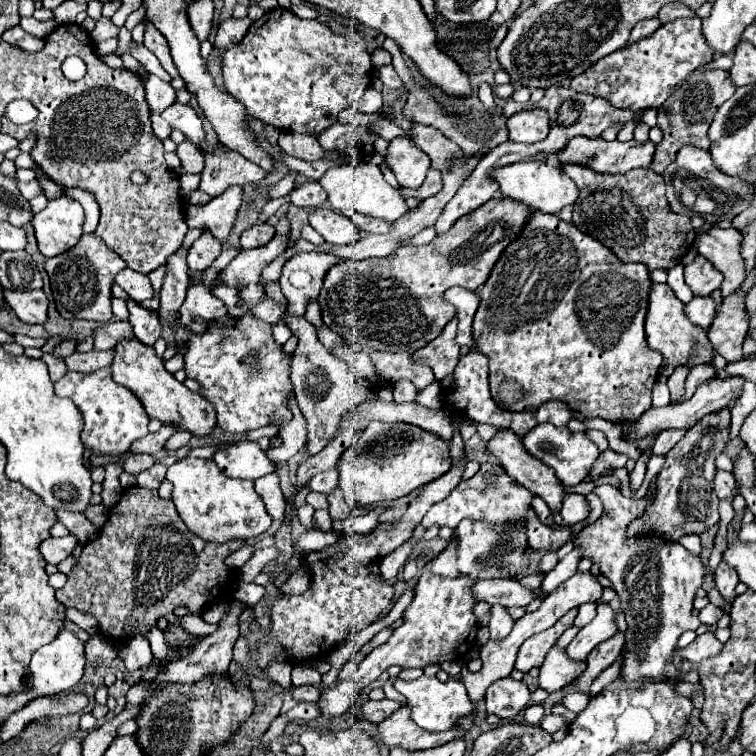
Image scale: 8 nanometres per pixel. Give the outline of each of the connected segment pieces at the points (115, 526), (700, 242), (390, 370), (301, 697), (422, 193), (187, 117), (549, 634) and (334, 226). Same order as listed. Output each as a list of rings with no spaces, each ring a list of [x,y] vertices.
[[[131,486],[123,490],[121,500],[109,510],[109,518],[99,532],[99,538],[85,544],[79,554],[77,564],[67,574],[67,584],[57,590],[57,600],[67,608],[77,608],[81,612],[91,612],[105,636],[121,640],[121,636],[145,634],[159,616],[165,616],[175,606],[187,606],[193,614],[201,614],[205,604],[221,598],[233,586],[233,574],[223,564],[223,560],[241,548],[245,542],[231,540],[227,544],[211,544],[189,532],[189,528],[179,518],[171,500],[159,498],[157,490]]]
[[[713,228],[705,234],[699,234],[695,244],[697,244],[697,250],[699,254],[703,254],[723,276],[723,284],[721,284],[721,297],[722,299],[729,296],[733,290],[737,290],[741,286],[741,282],[745,280],[745,260],[741,256],[741,242],[743,242],[743,236],[739,230],[735,228],[727,228],[727,230],[721,230],[721,228]]]
[[[371,348],[365,352],[369,354],[375,372],[383,378],[389,390],[393,390],[399,380],[411,380],[417,392],[425,390],[429,384],[435,382],[429,366],[413,362],[413,352],[377,352]]]
[[[299,686],[293,690],[293,698],[297,702],[317,702],[321,698],[321,692],[315,686]]]
[[[429,168],[429,174],[427,174],[427,180],[423,182],[423,186],[421,186],[421,188],[417,188],[415,192],[407,192],[407,190],[403,190],[403,196],[417,196],[417,198],[425,200],[425,198],[431,198],[431,196],[439,194],[439,192],[441,192],[441,188],[443,188],[441,174],[439,174],[439,172],[435,172],[433,168]]]
[[[173,102],[163,114],[161,114],[173,128],[179,128],[185,132],[187,140],[195,142],[197,146],[203,146],[203,126],[201,126],[201,118],[197,116],[197,112],[191,106]]]
[[[571,608],[571,612],[567,612],[567,616],[563,616],[551,628],[547,628],[547,632],[539,632],[539,636],[527,638],[519,648],[515,668],[521,670],[521,672],[529,672],[531,668],[539,668],[543,664],[543,660],[545,660],[545,654],[551,650],[551,646],[555,646],[559,636],[567,628],[573,626],[575,616],[577,616],[577,608]]]
[[[315,208],[309,214],[309,224],[325,238],[329,244],[351,244],[359,238],[355,226],[347,216],[331,210],[331,208]]]

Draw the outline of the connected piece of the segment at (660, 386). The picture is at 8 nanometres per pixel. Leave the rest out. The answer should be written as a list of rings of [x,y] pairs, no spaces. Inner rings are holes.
[[[657,380],[653,386],[653,406],[665,406],[669,404],[669,390],[667,390],[667,380]]]

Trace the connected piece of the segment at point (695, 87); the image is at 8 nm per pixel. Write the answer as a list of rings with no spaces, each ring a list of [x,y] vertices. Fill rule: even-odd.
[[[705,70],[705,72],[691,72],[685,80],[685,84],[673,92],[659,108],[657,108],[657,126],[663,130],[663,140],[661,144],[657,144],[655,150],[655,158],[651,162],[651,170],[661,174],[671,160],[675,160],[677,150],[683,144],[693,144],[697,148],[707,150],[709,148],[709,140],[707,140],[707,128],[713,120],[713,114],[717,112],[717,106],[721,106],[725,100],[729,100],[735,94],[735,84],[729,78],[729,72],[725,70]],[[707,110],[707,116],[703,116]]]

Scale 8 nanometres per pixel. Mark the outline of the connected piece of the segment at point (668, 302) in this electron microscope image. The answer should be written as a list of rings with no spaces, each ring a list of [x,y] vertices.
[[[653,284],[651,288],[651,304],[647,312],[647,322],[645,322],[645,332],[647,332],[647,342],[653,350],[661,352],[663,362],[661,362],[661,376],[669,378],[677,366],[687,366],[693,368],[697,364],[711,364],[713,362],[713,344],[707,338],[707,330],[699,328],[693,324],[683,310],[683,302],[675,298],[671,292],[669,284]]]

